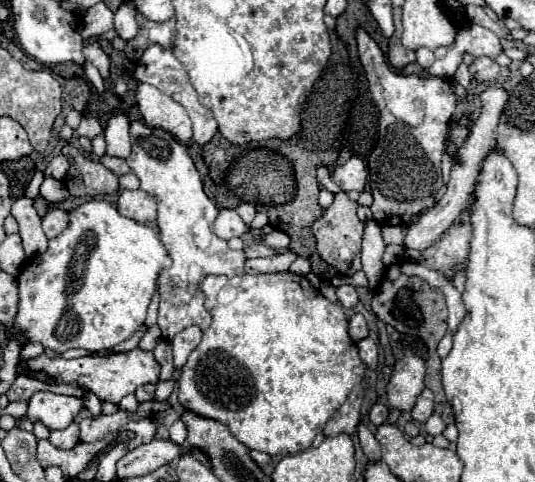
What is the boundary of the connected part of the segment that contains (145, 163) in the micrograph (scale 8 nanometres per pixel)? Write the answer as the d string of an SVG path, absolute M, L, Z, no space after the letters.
M143 121L131 123L131 145L133 151L127 157L127 165L139 177L141 189L157 197L157 225L161 241L171 257L171 267L165 269L159 277L159 319L157 325L163 331L165 339L173 339L181 329L189 325L199 325L203 331L211 325L211 315L203 307L203 293L199 283L207 275L243 275L245 273L245 255L243 251L229 249L227 241L219 239L213 233L213 219L219 209L205 195L201 177L189 157L187 149L173 139L171 133L149 127Z

